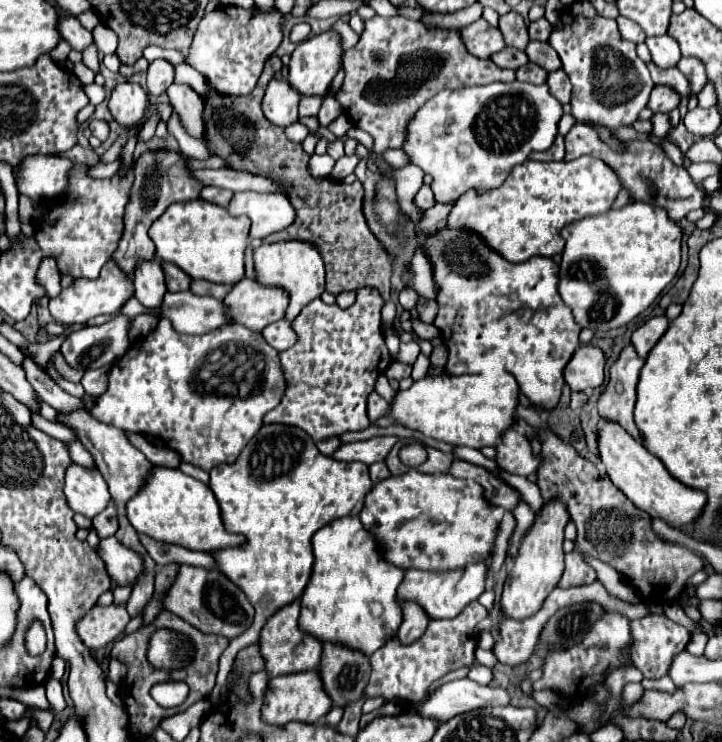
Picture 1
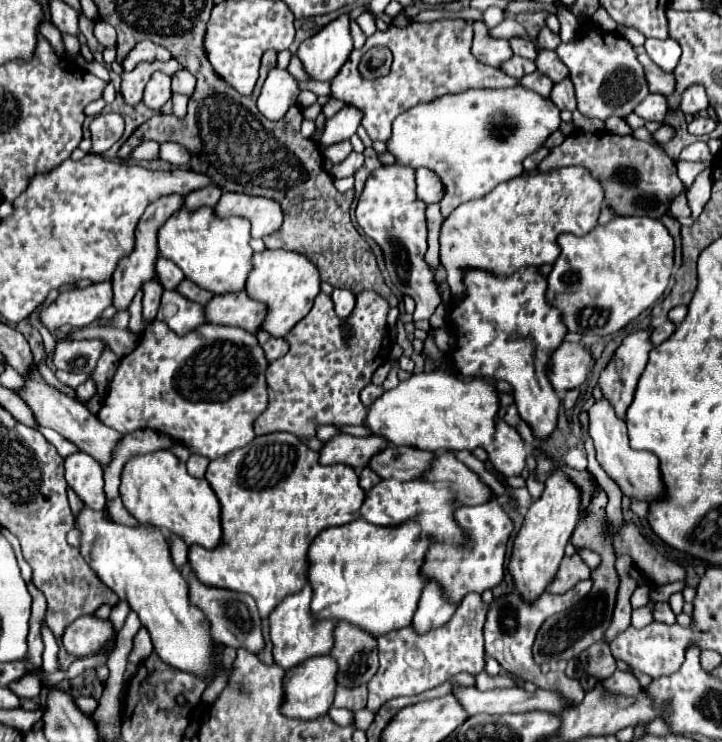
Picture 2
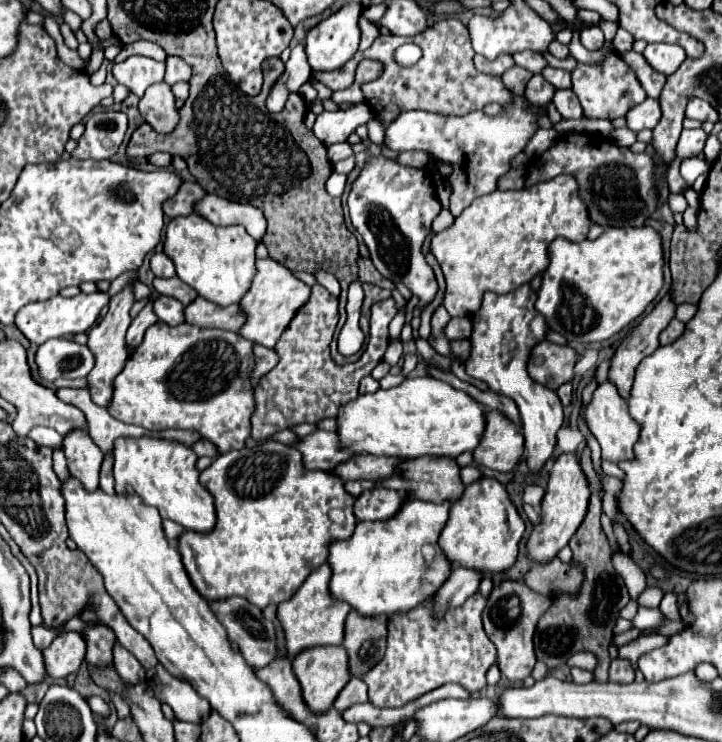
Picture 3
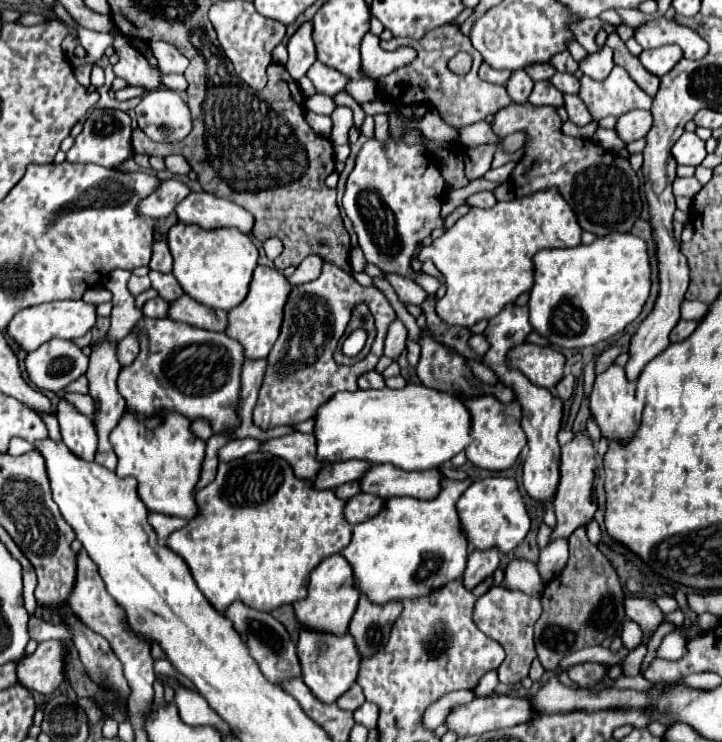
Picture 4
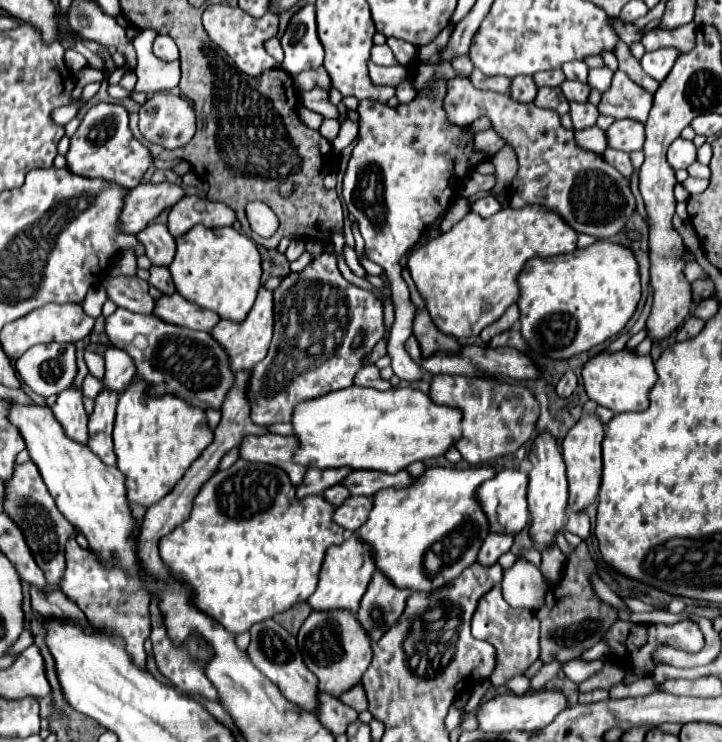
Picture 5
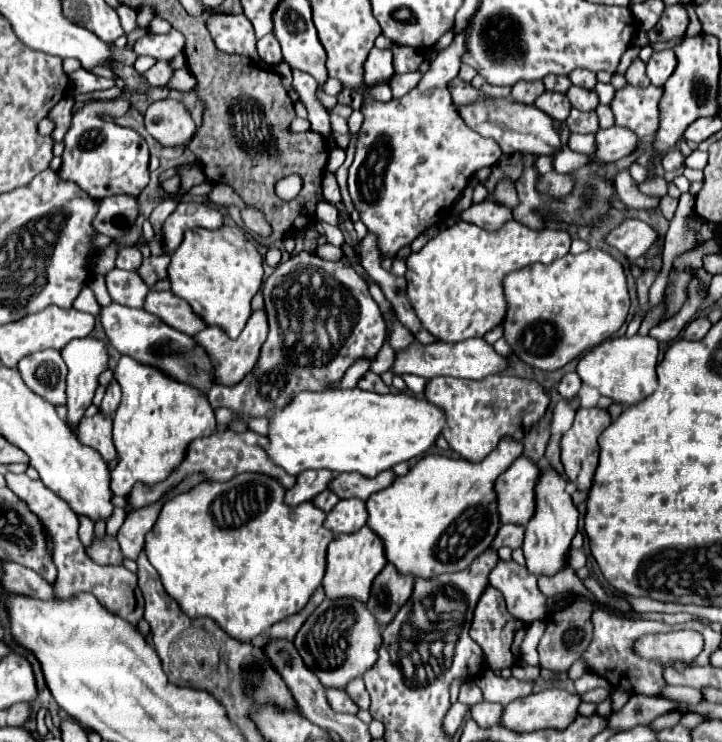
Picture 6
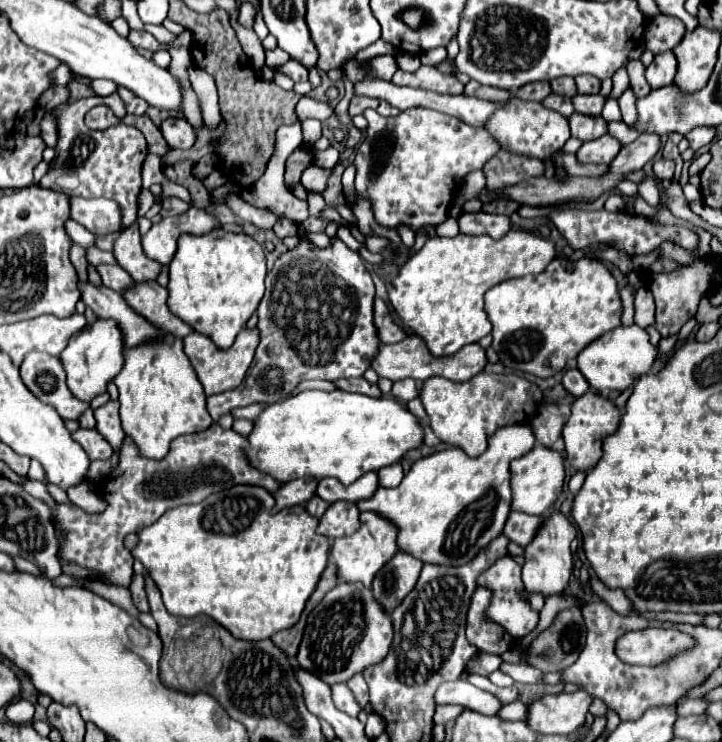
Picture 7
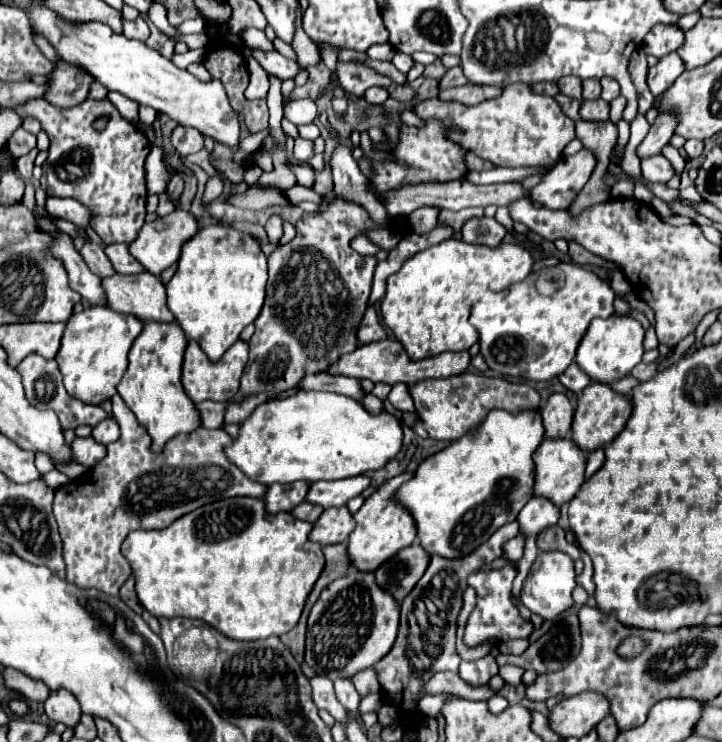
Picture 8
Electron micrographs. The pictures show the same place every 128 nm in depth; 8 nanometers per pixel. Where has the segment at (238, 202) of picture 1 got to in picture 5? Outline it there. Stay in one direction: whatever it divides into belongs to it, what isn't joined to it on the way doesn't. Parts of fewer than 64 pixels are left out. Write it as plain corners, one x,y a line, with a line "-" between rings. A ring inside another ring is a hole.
198,194
184,196
178,204
172,206
168,214
168,230
172,236
182,236
196,224
218,228
234,226
234,222
236,212
230,206
222,202
210,202
208,198
202,198

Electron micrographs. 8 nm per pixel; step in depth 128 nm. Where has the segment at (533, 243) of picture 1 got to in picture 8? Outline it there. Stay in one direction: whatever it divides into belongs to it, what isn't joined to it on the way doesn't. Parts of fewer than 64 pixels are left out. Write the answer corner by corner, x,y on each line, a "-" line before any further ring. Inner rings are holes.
448,238
414,254
388,278
386,296
380,306
382,322
404,344
412,360
430,358
448,350
466,350
478,340
478,330
468,322
472,304
488,290
498,292
524,280
532,272
532,266
532,252
518,242
492,248

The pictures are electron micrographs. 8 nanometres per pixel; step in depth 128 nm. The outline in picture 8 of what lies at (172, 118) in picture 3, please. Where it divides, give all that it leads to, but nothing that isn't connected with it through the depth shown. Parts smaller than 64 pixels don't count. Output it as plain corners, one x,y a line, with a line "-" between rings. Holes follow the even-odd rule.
176,126
172,130
172,146
180,156
188,156
204,148
204,138
198,130
190,126

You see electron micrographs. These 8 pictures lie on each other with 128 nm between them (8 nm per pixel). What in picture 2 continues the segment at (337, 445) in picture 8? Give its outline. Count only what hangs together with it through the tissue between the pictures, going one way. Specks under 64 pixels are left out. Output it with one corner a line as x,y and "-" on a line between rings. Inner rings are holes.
436,370
430,374
412,374
410,380
384,392
370,406
366,424
394,446
418,446
428,452
474,450
492,442
498,410
500,396
494,384
482,378
462,382
444,370

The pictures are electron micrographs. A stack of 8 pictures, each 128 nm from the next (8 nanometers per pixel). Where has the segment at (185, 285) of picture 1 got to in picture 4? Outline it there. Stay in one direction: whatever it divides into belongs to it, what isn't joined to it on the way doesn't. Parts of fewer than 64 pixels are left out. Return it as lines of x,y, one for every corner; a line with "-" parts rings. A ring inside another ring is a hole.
154,242
150,270
162,272
162,274
170,274
172,272
172,254
170,254
166,242

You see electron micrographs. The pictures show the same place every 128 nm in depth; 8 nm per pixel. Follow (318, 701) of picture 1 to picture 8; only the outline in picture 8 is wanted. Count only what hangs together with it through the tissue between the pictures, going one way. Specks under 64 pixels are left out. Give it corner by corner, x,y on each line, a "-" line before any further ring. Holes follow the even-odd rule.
348,570
348,576
334,580
330,586
326,586
314,604
310,616
308,616
308,634
306,634
306,654
304,662
318,674
326,676
330,680
338,678
352,678
364,668
374,666
380,662
392,648
398,632
398,620
400,620
400,604
382,588
378,588
374,574
362,574
358,570

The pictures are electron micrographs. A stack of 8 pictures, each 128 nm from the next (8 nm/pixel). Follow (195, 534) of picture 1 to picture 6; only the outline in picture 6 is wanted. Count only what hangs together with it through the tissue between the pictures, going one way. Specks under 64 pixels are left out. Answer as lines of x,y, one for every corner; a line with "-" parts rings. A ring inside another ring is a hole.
120,358
114,378
120,382
124,398
114,414
114,446
120,462
112,470
112,492
116,496
128,496
138,482
144,486
164,482
186,458
192,440
216,432
216,420
210,402
198,390
174,382
132,358

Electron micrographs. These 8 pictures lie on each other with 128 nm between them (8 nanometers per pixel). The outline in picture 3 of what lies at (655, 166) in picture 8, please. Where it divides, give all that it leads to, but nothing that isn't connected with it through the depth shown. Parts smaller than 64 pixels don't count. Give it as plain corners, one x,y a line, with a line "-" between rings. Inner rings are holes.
702,128
682,130
682,136
680,136
678,146
676,146
676,154
682,158
690,158
690,156
702,152
704,142
706,142
706,132

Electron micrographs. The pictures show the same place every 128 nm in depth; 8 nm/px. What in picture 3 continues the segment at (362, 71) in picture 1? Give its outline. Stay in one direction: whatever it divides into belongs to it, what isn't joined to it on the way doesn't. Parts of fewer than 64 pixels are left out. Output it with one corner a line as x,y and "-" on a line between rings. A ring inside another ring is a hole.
458,18
438,20
436,24
428,26
422,34
416,34
414,38
410,38
410,42
420,46
422,50
422,58
410,68
404,68
394,60
396,48
406,42
408,38
394,36
394,34
378,36
368,50
356,52
356,56
350,62
346,62
342,68
332,72
322,72
322,74
312,72
312,76
318,78
322,84
326,84
330,90
344,90
352,86
356,64
362,58
380,60
386,66
386,70
378,80
370,84
362,84
362,94
374,118
384,128
390,126
390,122
394,122
400,116
400,112
406,112
406,110
420,108
420,110
430,110
438,114
468,114
472,110
484,108
490,102
498,102
498,104
510,102
512,94
510,90
506,90
502,78
486,76
474,68
474,62
472,62
474,50
470,44
470,32

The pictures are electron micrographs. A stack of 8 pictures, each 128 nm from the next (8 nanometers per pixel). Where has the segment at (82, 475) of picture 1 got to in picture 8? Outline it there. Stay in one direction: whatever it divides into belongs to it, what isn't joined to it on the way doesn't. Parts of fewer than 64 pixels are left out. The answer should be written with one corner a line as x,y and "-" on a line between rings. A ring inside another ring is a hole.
90,306
80,314
72,314
66,322
62,346
56,354
68,394
86,404
100,404
102,400
112,398
116,394
116,384
126,372
128,350
142,328
144,324
138,322
138,318
116,314
104,306

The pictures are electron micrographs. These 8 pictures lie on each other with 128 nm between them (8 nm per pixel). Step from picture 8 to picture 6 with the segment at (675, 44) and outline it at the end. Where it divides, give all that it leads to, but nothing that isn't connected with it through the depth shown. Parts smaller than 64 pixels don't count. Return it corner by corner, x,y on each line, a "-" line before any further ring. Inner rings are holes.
672,4
666,6
662,12
662,18
658,24
648,32
650,42
662,42
662,40
672,40
676,36
682,36
688,26
688,14
684,4

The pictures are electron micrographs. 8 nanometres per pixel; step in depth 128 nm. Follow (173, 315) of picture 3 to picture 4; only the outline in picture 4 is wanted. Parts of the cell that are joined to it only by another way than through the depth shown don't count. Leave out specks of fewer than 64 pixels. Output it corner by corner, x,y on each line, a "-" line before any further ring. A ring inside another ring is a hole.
154,298
146,302
146,306
142,308
142,314
146,318
168,318
168,310
170,310
170,304
166,300

